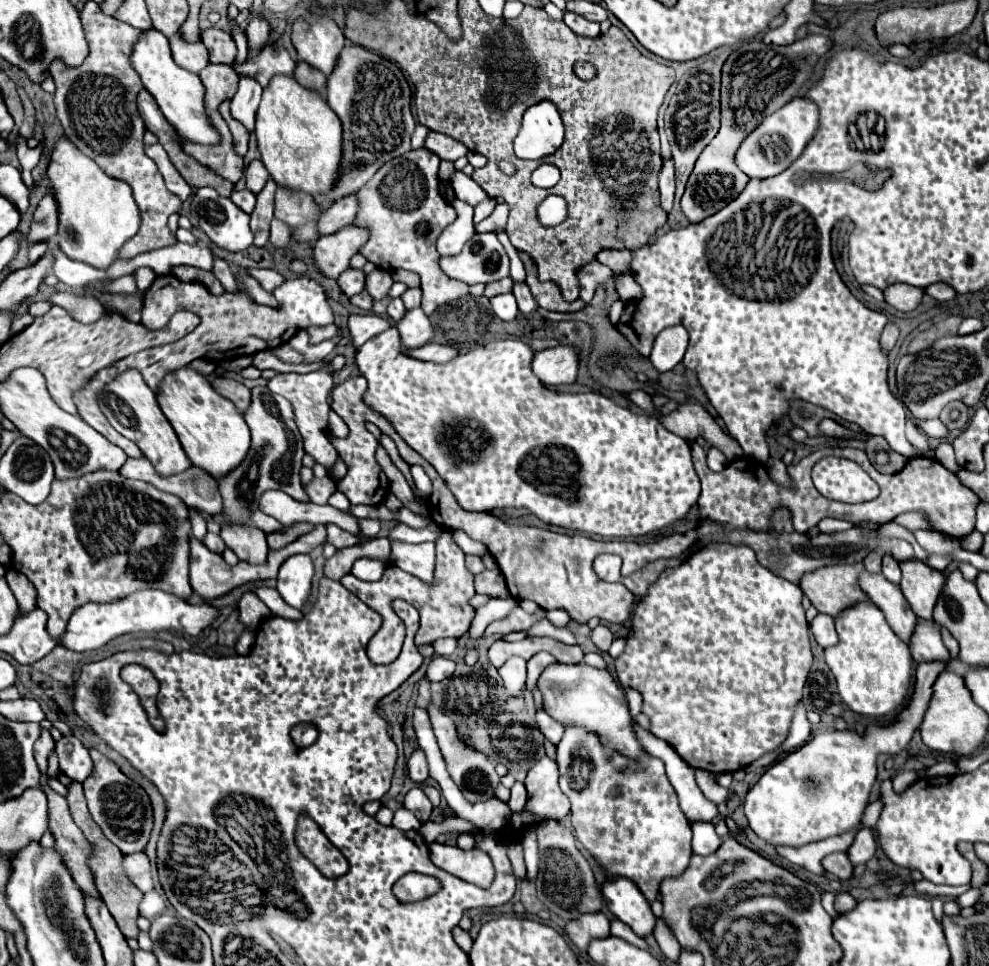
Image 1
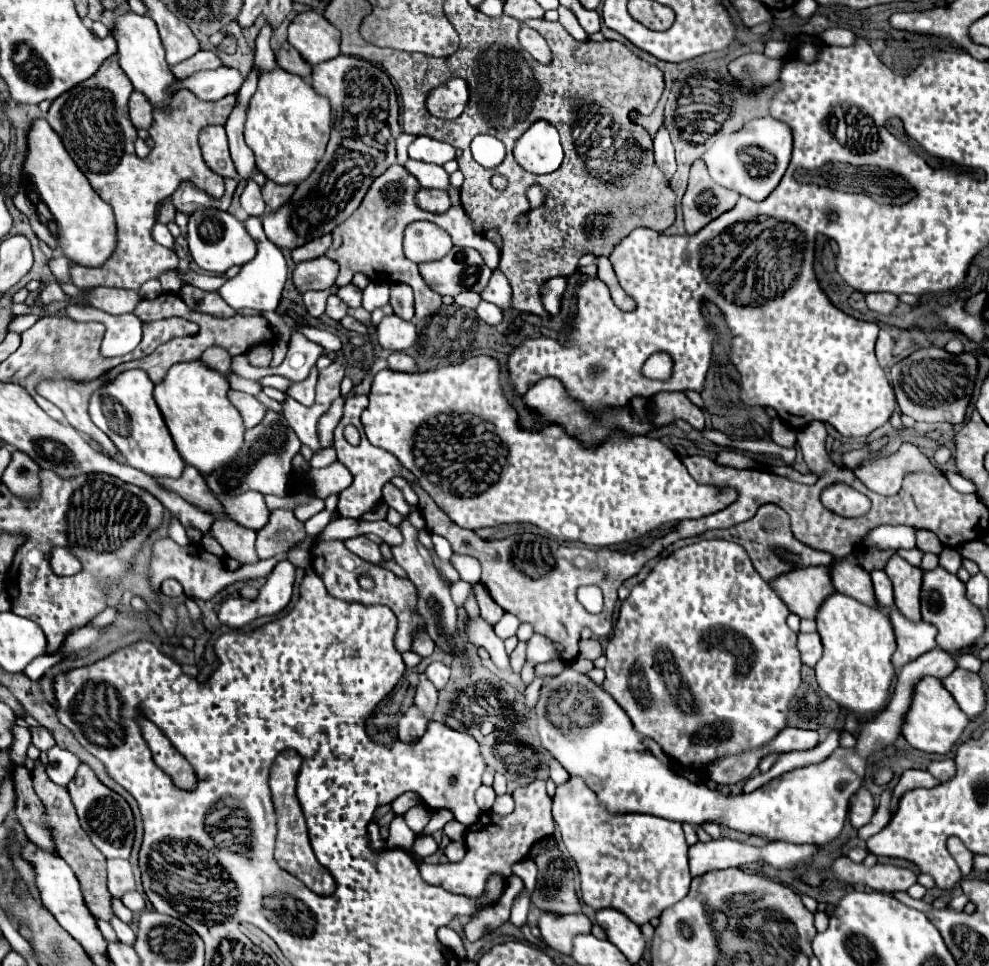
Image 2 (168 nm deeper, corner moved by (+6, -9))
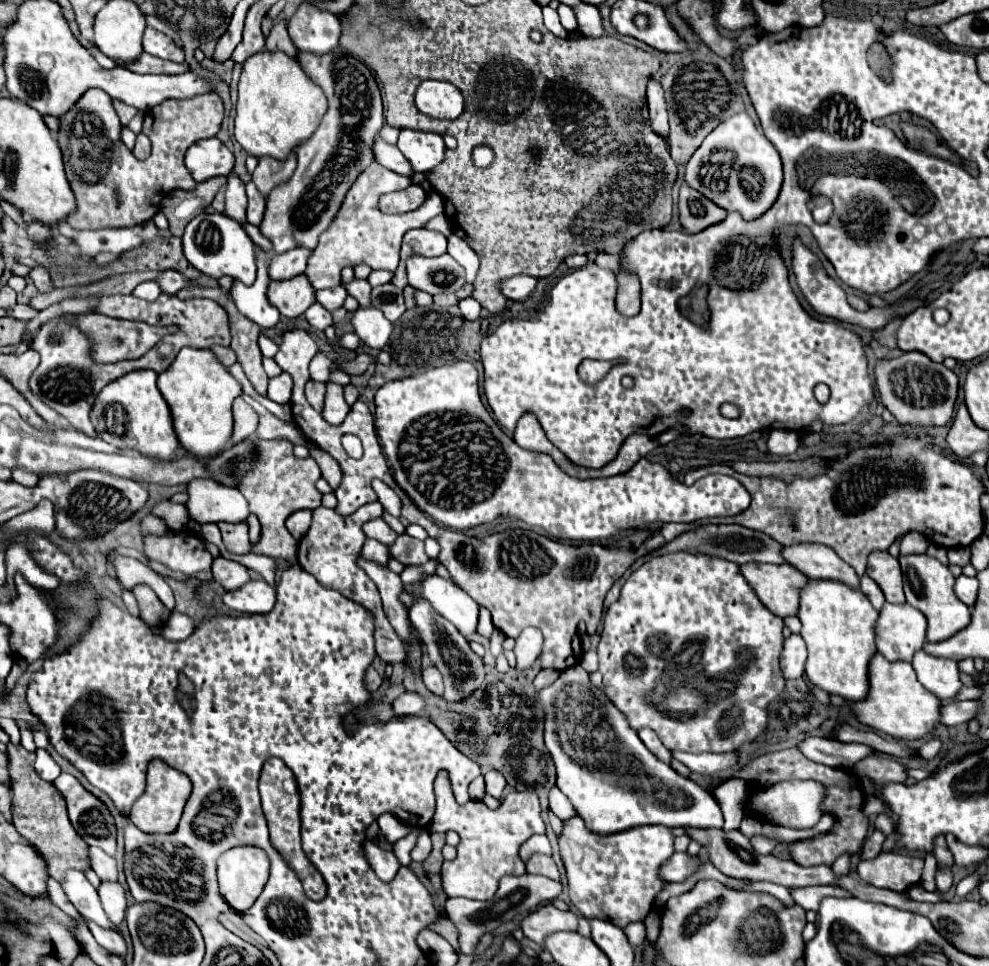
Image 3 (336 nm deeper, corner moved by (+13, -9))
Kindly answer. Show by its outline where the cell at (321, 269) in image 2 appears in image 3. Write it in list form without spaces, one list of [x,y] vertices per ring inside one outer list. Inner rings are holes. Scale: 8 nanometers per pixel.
[[[299,274],[289,280],[273,280],[267,296],[283,316],[297,318],[315,302],[315,288],[305,274]]]

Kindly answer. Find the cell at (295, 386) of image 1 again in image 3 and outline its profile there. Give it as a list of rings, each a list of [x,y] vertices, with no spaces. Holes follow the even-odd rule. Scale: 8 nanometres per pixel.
[[[309,380],[307,386],[305,386],[305,396],[307,396],[309,404],[311,404],[317,412],[323,412],[325,390],[327,390],[327,384],[325,384],[325,382],[317,382],[317,380]]]

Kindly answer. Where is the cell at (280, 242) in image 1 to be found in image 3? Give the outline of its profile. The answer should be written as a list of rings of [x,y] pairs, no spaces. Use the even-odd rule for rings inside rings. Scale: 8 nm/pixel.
[[[335,48],[331,50],[331,54],[323,56],[299,52],[297,60],[305,74],[323,88],[329,100],[329,108],[319,130],[307,142],[303,142],[303,146],[299,146],[297,170],[293,172],[289,182],[279,186],[275,194],[267,196],[267,210],[259,230],[273,244],[273,250],[277,254],[287,252],[295,246],[317,246],[319,234],[327,230],[327,226],[335,220],[353,182],[371,162],[375,162],[373,142],[385,124],[377,80],[363,62],[343,52],[341,48]],[[345,142],[351,142],[347,146],[353,146],[355,154],[349,154],[349,150],[341,150],[345,148]]]

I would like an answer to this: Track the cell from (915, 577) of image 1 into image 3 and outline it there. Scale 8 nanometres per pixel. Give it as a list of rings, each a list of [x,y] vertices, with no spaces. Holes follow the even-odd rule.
[[[871,552],[867,562],[867,576],[871,576],[883,590],[887,602],[905,604],[903,574],[899,560],[889,552]]]

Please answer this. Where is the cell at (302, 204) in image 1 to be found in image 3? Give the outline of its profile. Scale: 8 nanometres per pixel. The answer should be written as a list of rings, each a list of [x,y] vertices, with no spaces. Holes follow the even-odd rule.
[[[291,154],[291,158],[287,158],[287,162],[271,162],[271,158],[261,158],[259,166],[253,172],[253,182],[257,186],[257,190],[267,196],[275,186],[285,184],[293,170],[295,170],[295,154]]]

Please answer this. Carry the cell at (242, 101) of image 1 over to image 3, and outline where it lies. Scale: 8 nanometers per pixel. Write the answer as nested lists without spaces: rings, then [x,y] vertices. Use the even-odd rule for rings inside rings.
[[[231,172],[227,182],[227,192],[225,192],[225,212],[237,222],[245,222],[245,208],[247,208],[245,184],[235,172]]]

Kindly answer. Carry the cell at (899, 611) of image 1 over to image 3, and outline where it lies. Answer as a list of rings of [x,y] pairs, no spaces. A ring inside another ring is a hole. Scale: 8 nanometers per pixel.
[[[799,544],[783,550],[789,564],[797,566],[811,580],[835,580],[845,582],[851,588],[859,588],[857,572],[843,562],[831,548],[823,544]]]

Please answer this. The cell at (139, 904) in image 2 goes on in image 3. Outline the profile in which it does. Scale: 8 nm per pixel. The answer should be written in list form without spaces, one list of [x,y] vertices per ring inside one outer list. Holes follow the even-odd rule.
[[[103,882],[101,888],[97,890],[103,902],[103,908],[107,910],[107,916],[111,922],[121,924],[125,920],[127,912],[127,890],[119,882]]]

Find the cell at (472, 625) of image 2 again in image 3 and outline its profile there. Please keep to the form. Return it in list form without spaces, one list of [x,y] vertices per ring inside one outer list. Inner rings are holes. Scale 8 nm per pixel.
[[[433,574],[423,580],[423,596],[433,604],[433,608],[455,624],[455,628],[463,636],[471,636],[477,632],[479,606],[477,602],[453,586],[449,580]]]

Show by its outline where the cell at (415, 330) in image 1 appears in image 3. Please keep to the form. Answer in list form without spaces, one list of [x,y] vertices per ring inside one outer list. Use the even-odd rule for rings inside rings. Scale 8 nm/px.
[[[373,306],[359,308],[353,314],[351,324],[355,328],[355,334],[361,338],[361,342],[377,350],[383,348],[393,334],[393,324]]]

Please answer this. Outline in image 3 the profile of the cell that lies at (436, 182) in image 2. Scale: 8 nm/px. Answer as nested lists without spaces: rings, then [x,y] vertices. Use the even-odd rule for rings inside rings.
[[[381,138],[375,140],[375,160],[381,166],[385,166],[385,168],[389,168],[397,174],[403,174],[403,176],[409,176],[409,178],[415,174],[411,162],[407,162],[407,158],[399,152],[399,148],[385,144]]]

